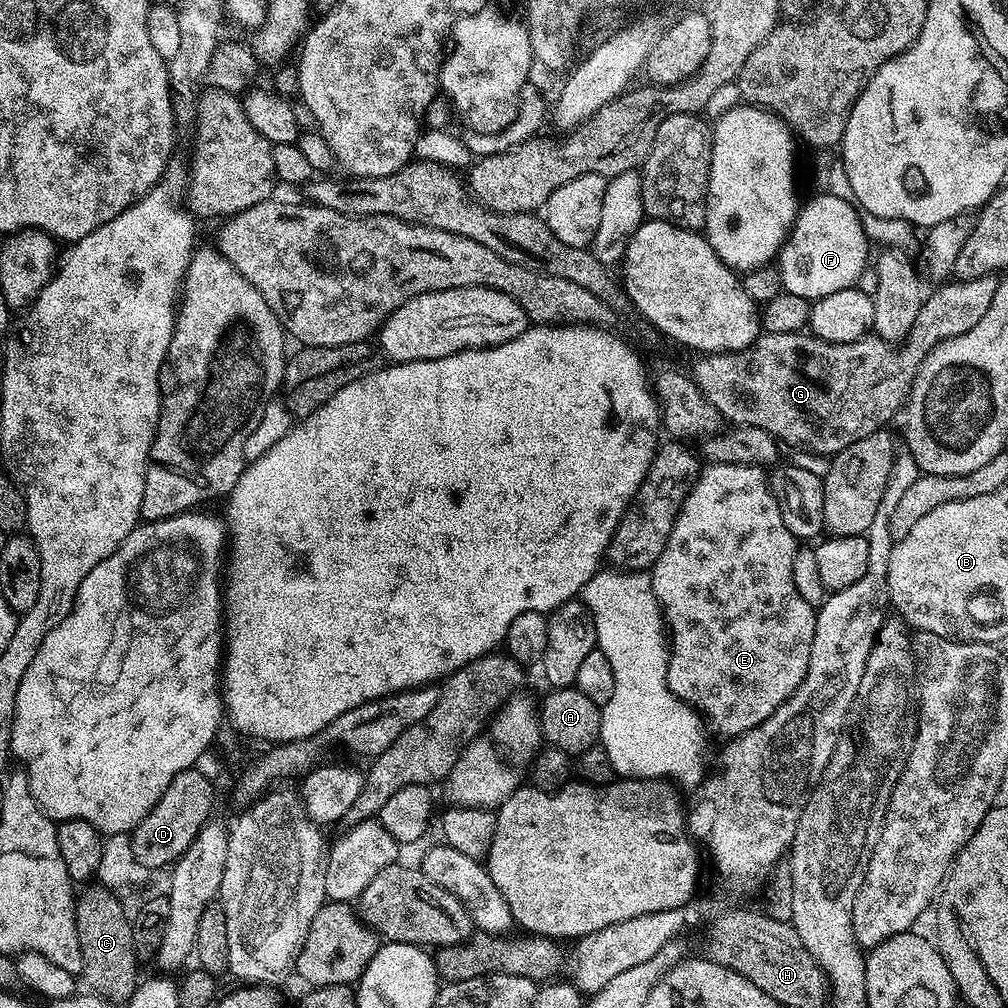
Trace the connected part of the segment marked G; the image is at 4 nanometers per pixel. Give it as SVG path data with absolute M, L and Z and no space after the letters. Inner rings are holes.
M958 280L941 283L929 291L924 304L910 326L910 334L899 348L887 344L882 337L869 334L854 342L826 342L807 331L790 334L764 332L757 336L749 348L741 352L713 352L699 357L694 379L702 394L718 410L729 425L749 424L766 430L781 445L797 444L795 447L825 456L833 456L852 445L859 438L868 437L886 426L888 419L895 417L904 402L915 378L916 368L940 340L955 338L976 326L994 298L997 281Z

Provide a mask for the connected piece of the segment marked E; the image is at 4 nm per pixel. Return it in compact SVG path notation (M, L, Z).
M708 464L701 467L700 476L696 480L696 484L690 490L690 494L686 498L686 502L682 502L682 510L678 514L678 518L674 522L674 530L670 530L670 538L666 542L666 550L662 550L662 554L658 554L658 558L650 569L652 578L652 592L656 595L656 600L660 604L660 610L664 614L664 622L666 625L667 635L670 637L670 651L668 653L668 689L679 697L680 700L687 701L688 704L698 709L707 718L707 721L713 724L720 732L725 732L725 737L731 738L741 736L746 730L750 730L754 726L758 726L762 722L766 722L766 718L770 718L770 714L774 714L774 710L778 710L778 706L782 706L782 702L786 702L786 698L790 698L790 694L794 694L794 690L798 690L798 686L802 682L802 678L806 678L806 666L810 666L810 646L814 646L814 626L816 625L817 609L810 602L806 602L806 598L802 598L802 594L798 594L798 590L794 590L794 574L792 566L794 564L794 554L798 547L797 537L790 534L790 530L786 530L786 522L782 522L782 514L778 510L776 497L766 481L764 480L765 469L760 466L749 466L746 464Z

